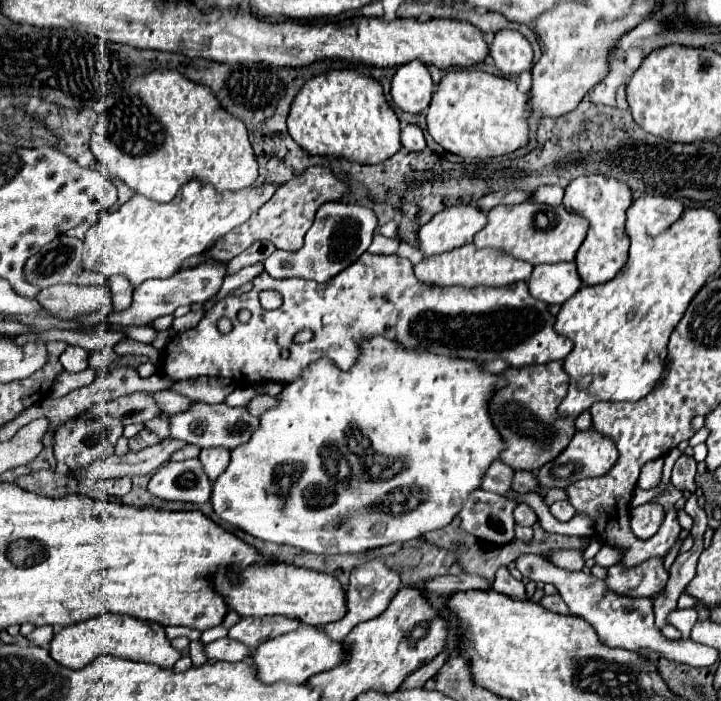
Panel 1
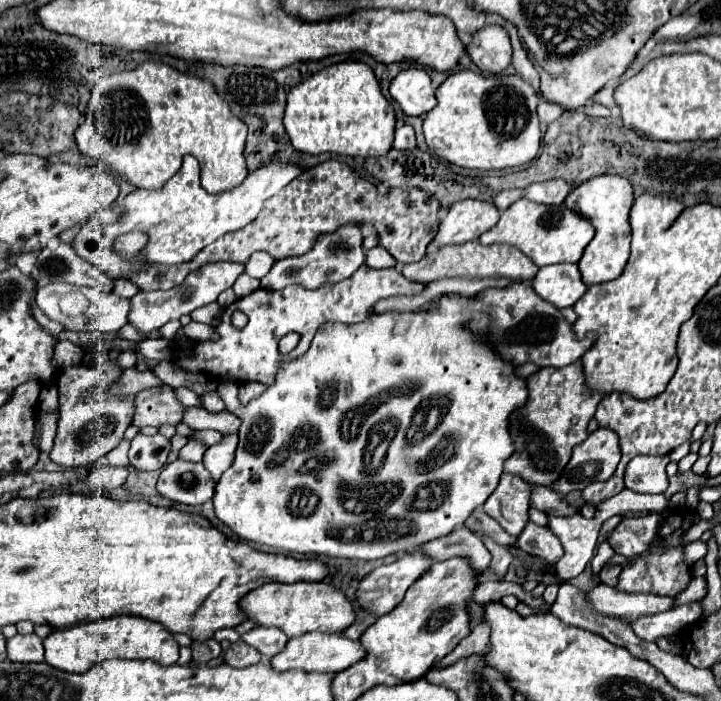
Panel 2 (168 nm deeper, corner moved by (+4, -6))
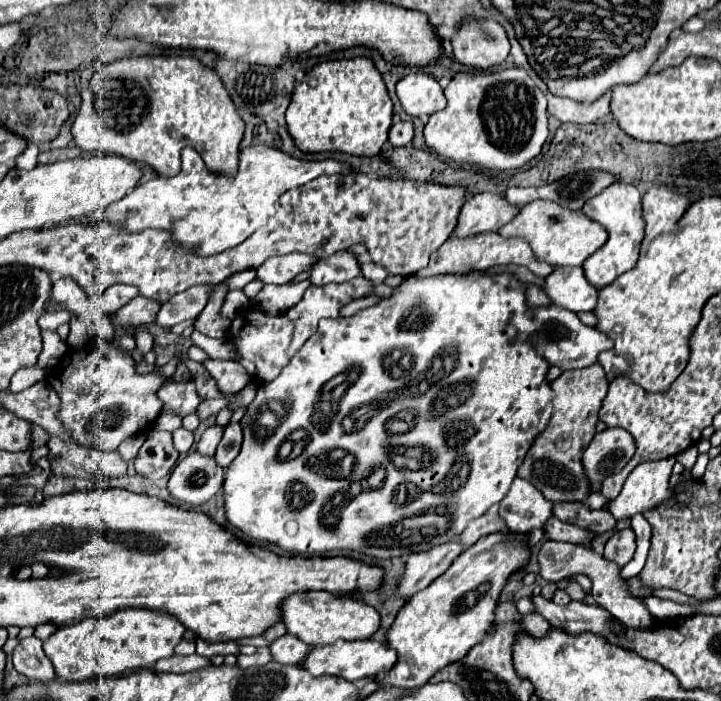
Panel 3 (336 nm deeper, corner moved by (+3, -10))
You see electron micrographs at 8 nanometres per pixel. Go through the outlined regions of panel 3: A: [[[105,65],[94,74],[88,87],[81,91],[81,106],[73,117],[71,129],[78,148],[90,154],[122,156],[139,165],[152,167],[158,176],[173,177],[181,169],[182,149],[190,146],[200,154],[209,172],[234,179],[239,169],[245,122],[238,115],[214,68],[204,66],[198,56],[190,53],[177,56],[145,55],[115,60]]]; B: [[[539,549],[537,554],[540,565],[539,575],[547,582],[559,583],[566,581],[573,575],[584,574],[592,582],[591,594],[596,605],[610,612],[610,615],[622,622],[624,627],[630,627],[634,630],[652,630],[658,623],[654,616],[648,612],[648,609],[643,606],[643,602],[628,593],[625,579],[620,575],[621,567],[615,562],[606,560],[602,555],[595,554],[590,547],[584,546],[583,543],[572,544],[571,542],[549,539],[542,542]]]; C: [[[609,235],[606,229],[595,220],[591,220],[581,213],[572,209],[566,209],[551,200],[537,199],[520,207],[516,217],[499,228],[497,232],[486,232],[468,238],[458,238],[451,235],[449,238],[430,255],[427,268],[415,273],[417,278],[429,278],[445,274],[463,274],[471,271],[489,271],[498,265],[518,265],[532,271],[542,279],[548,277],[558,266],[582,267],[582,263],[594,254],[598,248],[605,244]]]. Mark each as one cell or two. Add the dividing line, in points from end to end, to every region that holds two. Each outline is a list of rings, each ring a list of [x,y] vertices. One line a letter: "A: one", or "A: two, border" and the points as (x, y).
A: one
B: one
C: two, border (497, 233), (503, 237), (520, 237), (527, 243), (533, 254), (540, 261), (553, 267)

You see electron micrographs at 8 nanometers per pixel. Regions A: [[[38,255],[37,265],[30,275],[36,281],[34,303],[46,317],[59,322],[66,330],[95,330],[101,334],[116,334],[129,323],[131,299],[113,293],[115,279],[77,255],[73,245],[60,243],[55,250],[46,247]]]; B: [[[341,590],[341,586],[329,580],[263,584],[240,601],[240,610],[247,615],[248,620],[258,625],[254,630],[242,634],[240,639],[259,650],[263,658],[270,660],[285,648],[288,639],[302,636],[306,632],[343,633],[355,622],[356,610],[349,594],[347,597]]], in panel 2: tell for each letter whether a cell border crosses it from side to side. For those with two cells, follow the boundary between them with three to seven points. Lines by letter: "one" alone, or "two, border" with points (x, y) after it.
A: two, border (37, 289), (46, 283), (60, 281), (74, 285), (97, 287), (111, 292)
B: two, border (258, 626), (278, 627), (288, 638)

